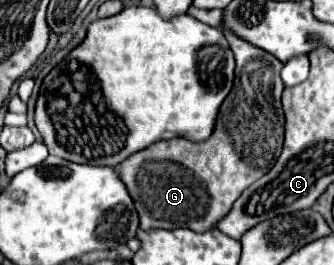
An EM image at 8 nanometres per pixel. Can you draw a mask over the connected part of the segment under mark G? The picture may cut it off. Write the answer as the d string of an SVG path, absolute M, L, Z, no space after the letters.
M226 35L226 39L236 59L234 87L218 111L218 119L212 135L200 143L188 139L156 141L150 147L130 155L128 159L124 159L114 167L114 171L118 171L118 177L130 191L142 229L188 227L196 233L210 231L212 227L218 225L220 219L224 219L230 213L232 203L242 195L242 191L248 189L262 175L266 175L274 167L278 155L282 153L282 143L284 143L284 111L282 111L284 83L280 79L282 63L266 51L258 51L242 39L234 39L234 35Z

